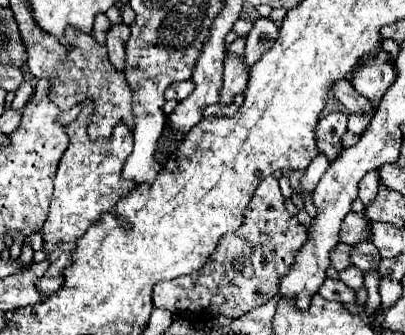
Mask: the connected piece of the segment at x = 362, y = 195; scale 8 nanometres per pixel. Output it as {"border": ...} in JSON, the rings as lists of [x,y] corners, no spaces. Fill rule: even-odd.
{"border":[[[374,170],[366,172],[366,176],[360,180],[360,192],[358,192],[358,198],[362,200],[364,206],[368,206],[374,198],[376,198],[376,192],[380,188],[380,178]]]}

